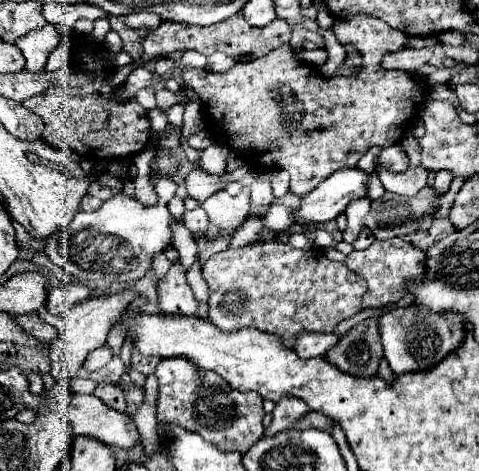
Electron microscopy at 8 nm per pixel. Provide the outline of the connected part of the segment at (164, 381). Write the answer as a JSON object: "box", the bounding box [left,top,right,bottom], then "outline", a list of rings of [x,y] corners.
{"box":[155,356,265,454],"outline":[[[183,356],[163,358],[155,368],[155,376],[159,380],[157,418],[161,422],[173,422],[197,432],[205,442],[215,444],[223,452],[245,454],[263,436],[261,420],[265,410],[259,394],[243,394],[219,378],[217,372],[205,372]]]}

